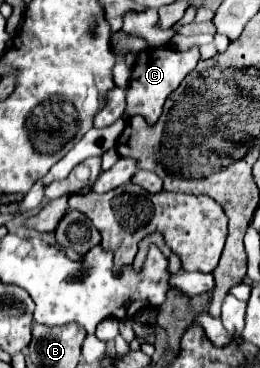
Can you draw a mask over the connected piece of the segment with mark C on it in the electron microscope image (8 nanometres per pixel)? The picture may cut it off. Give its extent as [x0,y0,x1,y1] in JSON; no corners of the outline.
[124,45,200,125]

